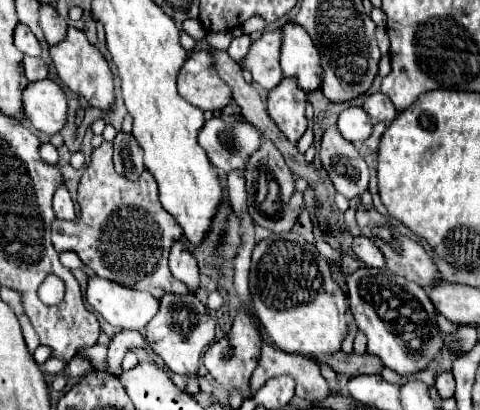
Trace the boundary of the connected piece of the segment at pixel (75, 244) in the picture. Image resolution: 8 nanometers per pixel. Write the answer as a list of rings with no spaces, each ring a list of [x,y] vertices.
[[[103,141],[101,147],[93,151],[91,163],[79,181],[77,203],[81,207],[79,221],[56,218],[53,222],[51,240],[57,252],[71,249],[99,277],[137,291],[147,291],[157,299],[163,293],[189,291],[187,285],[181,285],[181,281],[169,273],[169,251],[165,241],[161,241],[161,225],[177,225],[177,221],[159,203],[157,181],[147,169],[137,181],[127,181],[117,175],[111,161],[111,143]]]

